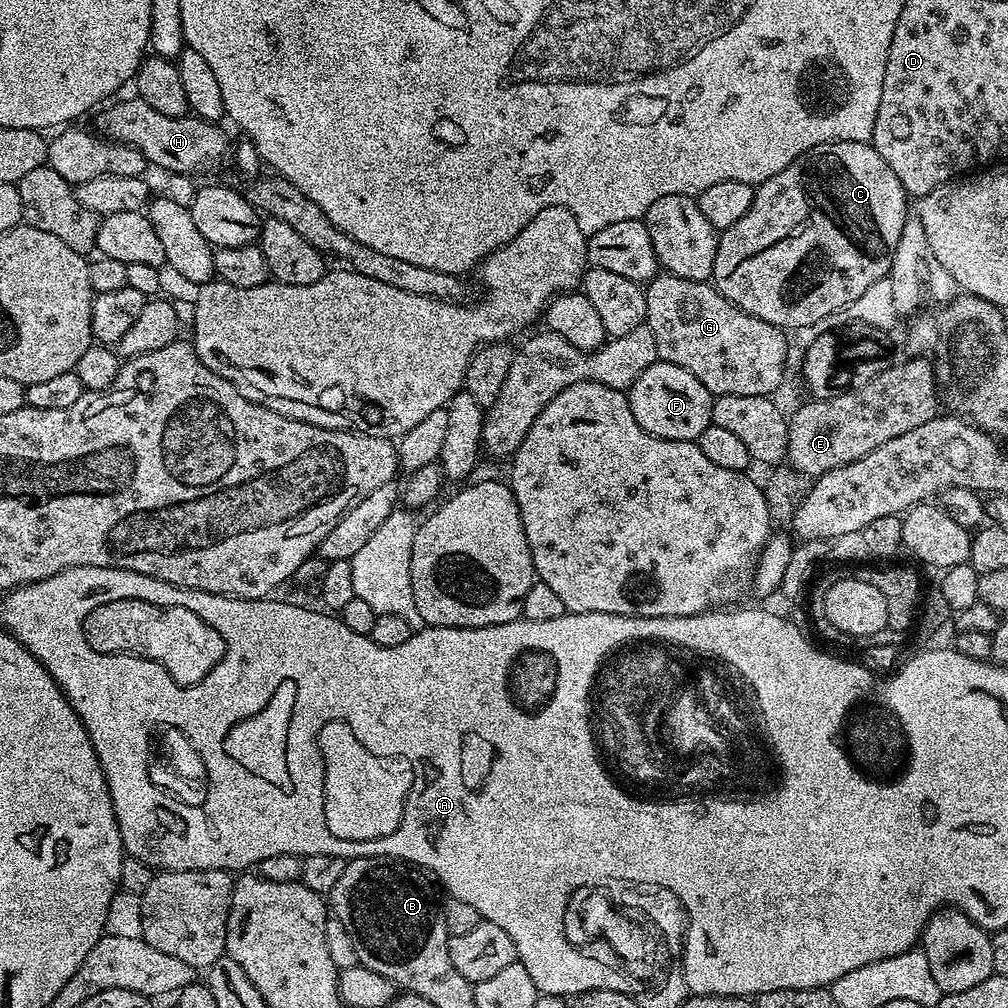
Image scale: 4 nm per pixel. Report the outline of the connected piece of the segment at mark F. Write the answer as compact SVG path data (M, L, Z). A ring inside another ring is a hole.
M658 359L643 370L626 395L638 426L658 438L696 442L702 430L712 423L712 392L706 390L690 370L682 370L682 366L674 366L665 360Z

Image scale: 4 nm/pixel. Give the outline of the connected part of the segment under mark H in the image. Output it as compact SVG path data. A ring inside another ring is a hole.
M117 99L112 102L117 104L109 103L100 110L105 112L97 111L94 128L99 135L115 140L117 144L128 144L131 148L139 150L153 169L165 168L165 173L168 174L208 172L223 162L224 155L229 155L230 142L228 146L228 136L220 129L219 123L202 120L199 116L191 114L170 118L170 114L161 114L142 99L131 99Z

